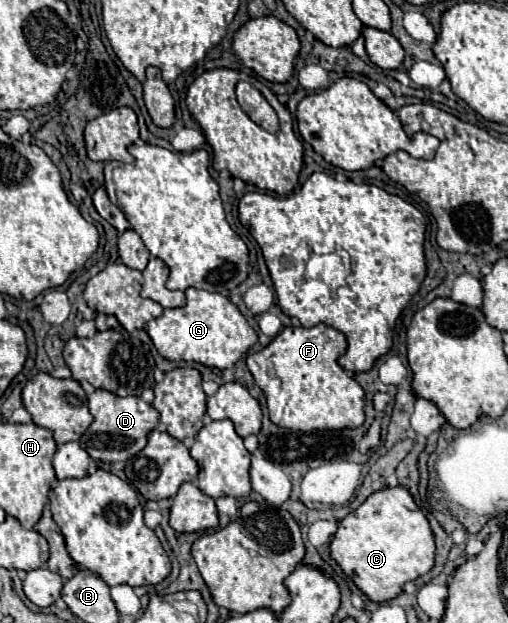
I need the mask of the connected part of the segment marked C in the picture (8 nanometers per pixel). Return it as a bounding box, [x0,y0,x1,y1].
[329,487,435,603]

